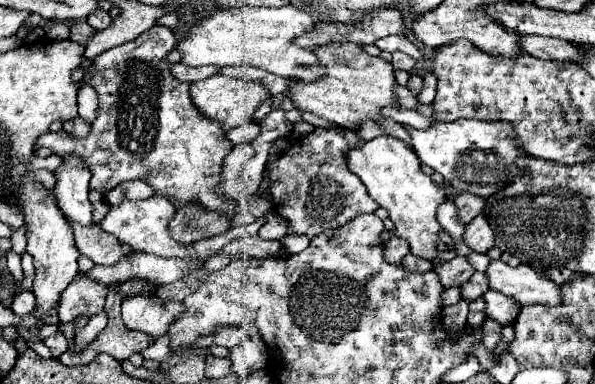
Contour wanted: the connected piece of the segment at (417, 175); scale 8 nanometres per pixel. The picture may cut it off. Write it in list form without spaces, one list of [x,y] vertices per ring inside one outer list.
[[[381,135],[351,149],[347,155],[349,169],[365,183],[369,195],[379,203],[379,207],[389,211],[389,219],[395,225],[395,235],[409,243],[413,255],[427,261],[437,261],[441,225],[437,223],[435,213],[437,207],[447,201],[447,195],[443,187],[435,185],[433,179],[421,171],[415,151],[391,135]]]

